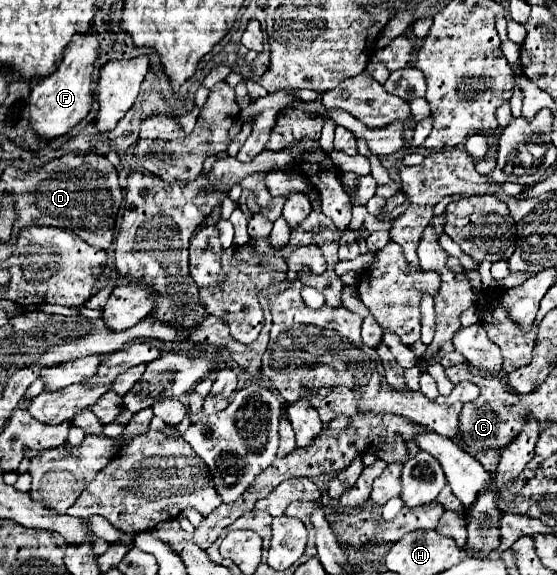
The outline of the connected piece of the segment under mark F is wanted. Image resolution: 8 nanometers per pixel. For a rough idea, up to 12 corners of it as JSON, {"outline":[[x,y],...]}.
{"outline":[[77,33],[31,89],[31,125],[65,135],[91,109],[99,39]]}

